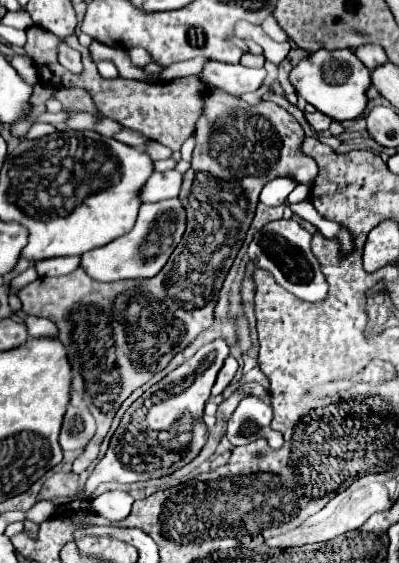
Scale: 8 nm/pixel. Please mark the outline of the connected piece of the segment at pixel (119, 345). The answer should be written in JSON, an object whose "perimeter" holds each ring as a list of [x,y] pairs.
{"perimeter":[[[206,85],[204,109],[196,123],[194,137],[196,147],[192,153],[190,169],[184,173],[182,189],[178,195],[186,211],[186,231],[182,241],[170,255],[168,263],[156,277],[128,279],[120,283],[98,283],[90,279],[82,269],[76,269],[64,277],[38,277],[36,281],[28,283],[18,291],[22,309],[28,315],[46,317],[52,323],[56,323],[60,331],[60,341],[66,347],[68,361],[72,367],[72,389],[80,393],[86,407],[96,419],[98,429],[94,437],[72,465],[72,472],[76,474],[82,473],[98,457],[98,447],[106,437],[114,411],[122,405],[122,401],[134,389],[150,381],[154,373],[164,369],[178,351],[192,343],[192,335],[198,335],[202,329],[212,325],[212,311],[218,301],[218,291],[238,249],[242,247],[262,187],[274,177],[290,177],[296,183],[304,185],[310,183],[308,157],[300,153],[304,131],[286,109],[272,101],[260,101],[258,105],[250,105],[240,97],[228,95],[222,89]]]}

